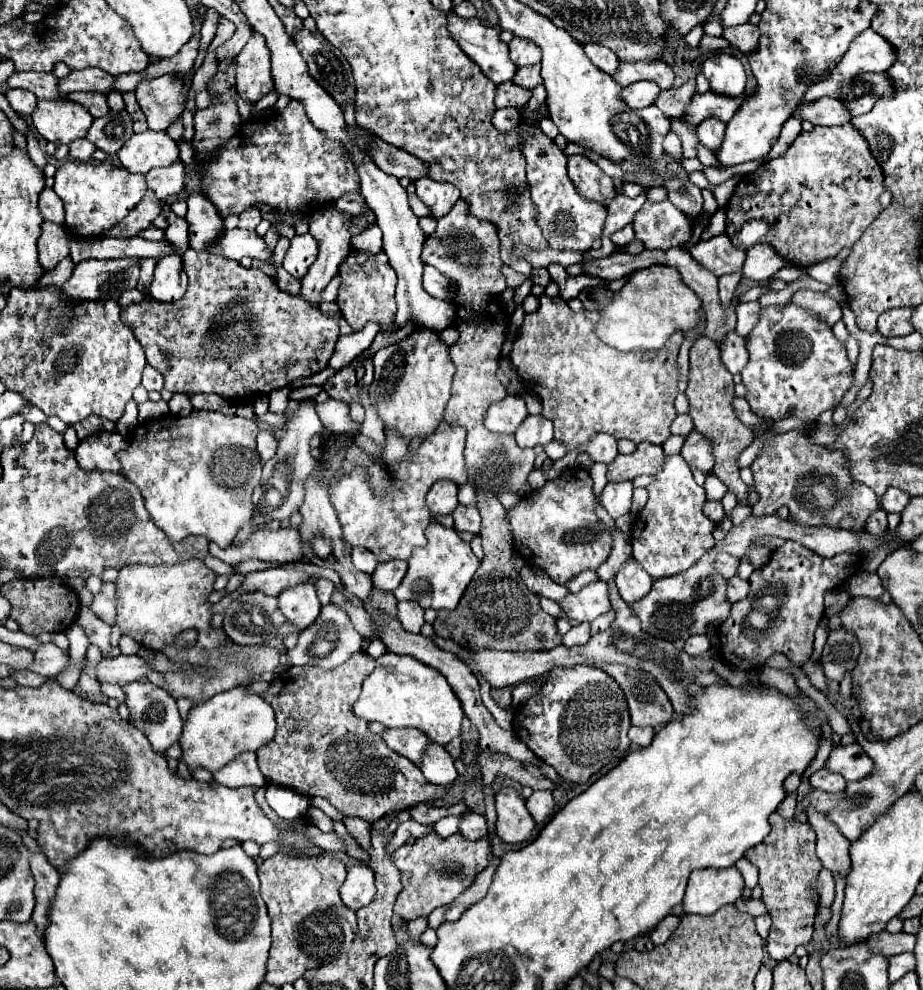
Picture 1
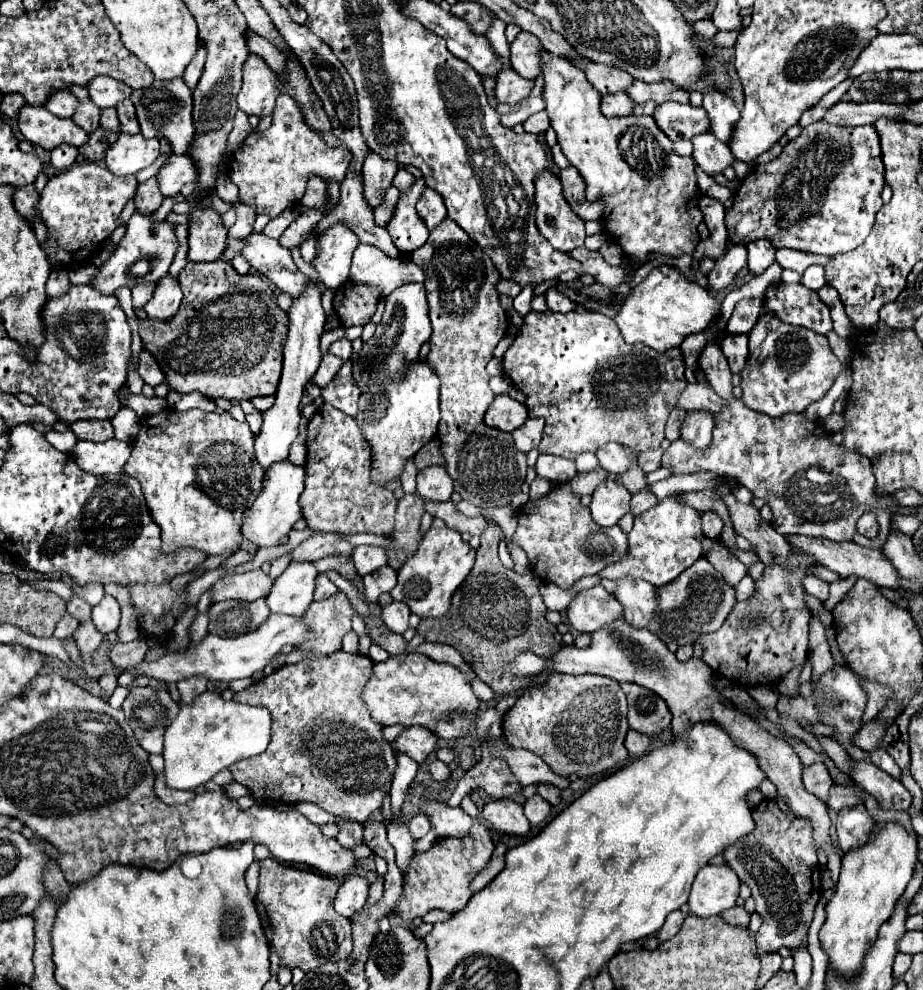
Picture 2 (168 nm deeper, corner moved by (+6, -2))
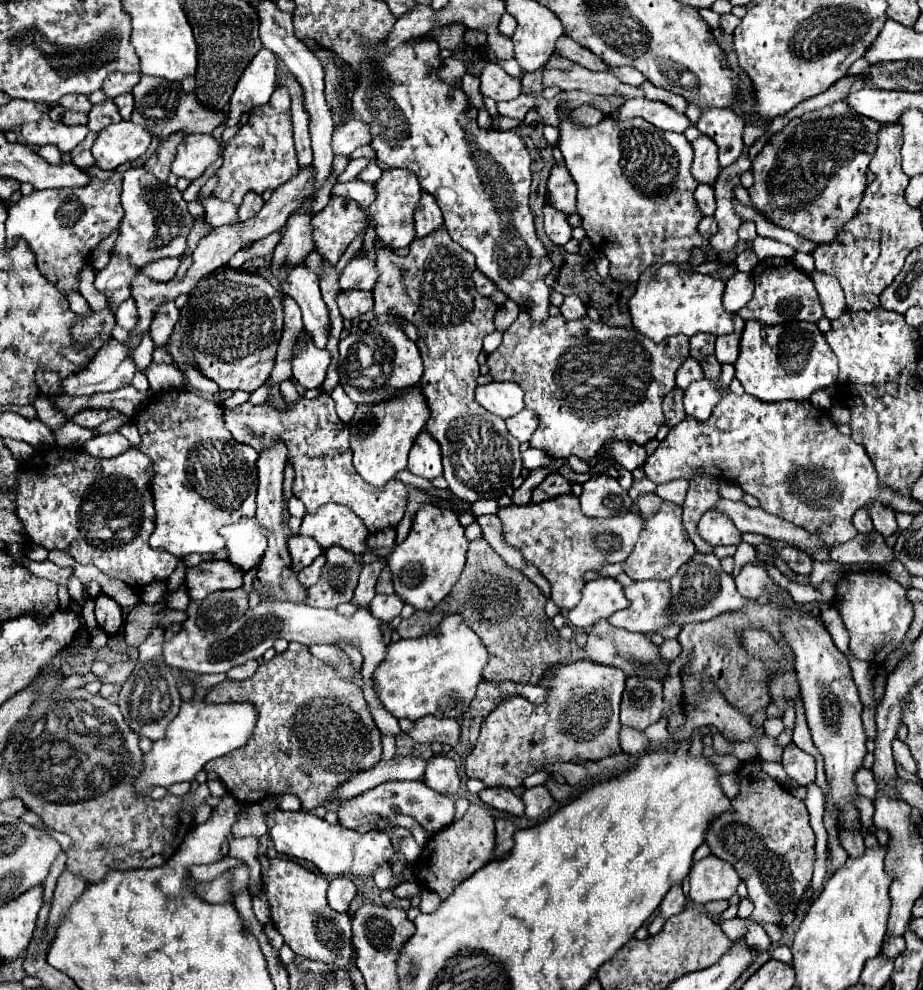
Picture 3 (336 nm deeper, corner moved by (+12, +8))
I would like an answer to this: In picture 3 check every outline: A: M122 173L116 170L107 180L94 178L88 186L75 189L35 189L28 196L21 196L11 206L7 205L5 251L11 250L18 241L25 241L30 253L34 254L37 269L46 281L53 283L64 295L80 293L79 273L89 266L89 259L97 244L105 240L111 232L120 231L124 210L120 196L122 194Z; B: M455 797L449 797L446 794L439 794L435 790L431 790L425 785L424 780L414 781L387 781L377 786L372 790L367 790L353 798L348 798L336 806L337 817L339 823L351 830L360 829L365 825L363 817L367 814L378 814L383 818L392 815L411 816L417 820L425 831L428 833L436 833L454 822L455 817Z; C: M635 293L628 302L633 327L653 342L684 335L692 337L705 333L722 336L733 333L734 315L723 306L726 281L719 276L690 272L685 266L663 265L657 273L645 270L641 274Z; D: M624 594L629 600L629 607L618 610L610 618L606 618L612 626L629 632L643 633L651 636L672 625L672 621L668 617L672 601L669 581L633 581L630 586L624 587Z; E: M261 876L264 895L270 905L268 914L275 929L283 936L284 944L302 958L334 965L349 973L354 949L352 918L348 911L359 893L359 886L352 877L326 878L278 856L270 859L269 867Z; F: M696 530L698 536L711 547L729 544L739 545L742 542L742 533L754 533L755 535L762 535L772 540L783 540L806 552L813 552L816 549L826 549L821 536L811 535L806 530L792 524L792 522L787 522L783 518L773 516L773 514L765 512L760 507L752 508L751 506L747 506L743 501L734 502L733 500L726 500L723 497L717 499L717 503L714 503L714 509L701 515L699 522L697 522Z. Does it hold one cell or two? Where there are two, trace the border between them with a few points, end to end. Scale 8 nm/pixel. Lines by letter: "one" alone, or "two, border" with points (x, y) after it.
A: one
B: one
C: one
D: one
E: two, border (329, 878), (325, 892), (326, 902), (336, 911), (347, 913)
F: two, border (713, 509), (720, 510), (741, 533)

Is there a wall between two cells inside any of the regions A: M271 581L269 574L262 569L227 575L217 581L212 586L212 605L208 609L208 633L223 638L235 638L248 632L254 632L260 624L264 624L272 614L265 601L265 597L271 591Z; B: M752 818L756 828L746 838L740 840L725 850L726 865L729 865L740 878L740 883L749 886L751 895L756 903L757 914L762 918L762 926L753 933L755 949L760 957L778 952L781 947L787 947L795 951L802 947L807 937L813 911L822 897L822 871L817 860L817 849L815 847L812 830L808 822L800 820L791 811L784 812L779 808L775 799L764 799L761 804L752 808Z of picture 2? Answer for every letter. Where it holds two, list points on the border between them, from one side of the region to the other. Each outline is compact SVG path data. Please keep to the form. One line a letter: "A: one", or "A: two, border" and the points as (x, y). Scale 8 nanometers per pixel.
A: two, border (264, 598), (259, 597), (252, 601), (229, 598), (212, 603)
B: one

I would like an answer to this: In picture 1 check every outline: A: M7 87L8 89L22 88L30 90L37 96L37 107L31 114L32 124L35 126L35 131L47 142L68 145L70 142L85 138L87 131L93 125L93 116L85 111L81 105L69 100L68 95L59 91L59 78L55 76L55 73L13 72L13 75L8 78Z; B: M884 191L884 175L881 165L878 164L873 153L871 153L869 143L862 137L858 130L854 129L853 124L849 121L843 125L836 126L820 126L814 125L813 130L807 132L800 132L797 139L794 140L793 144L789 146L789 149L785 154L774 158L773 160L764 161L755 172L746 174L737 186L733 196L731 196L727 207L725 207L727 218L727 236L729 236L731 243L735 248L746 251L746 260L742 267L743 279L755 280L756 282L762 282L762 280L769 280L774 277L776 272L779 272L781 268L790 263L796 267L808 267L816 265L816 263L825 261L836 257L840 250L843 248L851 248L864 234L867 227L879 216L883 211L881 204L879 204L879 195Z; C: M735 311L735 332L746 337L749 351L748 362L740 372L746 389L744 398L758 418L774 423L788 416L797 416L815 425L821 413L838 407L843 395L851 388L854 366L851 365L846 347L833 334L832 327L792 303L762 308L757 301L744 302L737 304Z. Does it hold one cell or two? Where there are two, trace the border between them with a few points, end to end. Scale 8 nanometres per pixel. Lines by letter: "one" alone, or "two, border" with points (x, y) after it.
A: two, border (68, 99), (53, 100), (38, 100)
B: two, border (745, 250), (758, 242), (765, 242), (788, 262)
C: two, border (762, 308), (759, 311), (759, 320), (746, 336)

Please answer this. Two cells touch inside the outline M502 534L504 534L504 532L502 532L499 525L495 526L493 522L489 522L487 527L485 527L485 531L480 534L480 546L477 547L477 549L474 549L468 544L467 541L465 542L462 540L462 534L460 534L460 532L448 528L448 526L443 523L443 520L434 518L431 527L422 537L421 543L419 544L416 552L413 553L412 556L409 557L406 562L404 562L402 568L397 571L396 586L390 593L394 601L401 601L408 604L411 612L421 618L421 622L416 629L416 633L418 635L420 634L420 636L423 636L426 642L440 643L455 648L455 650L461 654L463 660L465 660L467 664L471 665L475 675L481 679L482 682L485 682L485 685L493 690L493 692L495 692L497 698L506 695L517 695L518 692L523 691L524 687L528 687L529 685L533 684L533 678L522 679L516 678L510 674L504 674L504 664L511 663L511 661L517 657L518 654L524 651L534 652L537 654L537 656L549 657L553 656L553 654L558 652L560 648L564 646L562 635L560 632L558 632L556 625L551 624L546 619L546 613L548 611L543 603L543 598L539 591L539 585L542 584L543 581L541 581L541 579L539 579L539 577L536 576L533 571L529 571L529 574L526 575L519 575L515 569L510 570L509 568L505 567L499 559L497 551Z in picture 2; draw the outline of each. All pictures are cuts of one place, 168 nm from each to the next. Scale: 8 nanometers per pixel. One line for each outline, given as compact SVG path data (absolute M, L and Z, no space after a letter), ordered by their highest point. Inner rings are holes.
M434 518L422 537L416 552L397 571L397 582L390 595L394 601L408 604L411 612L421 619L440 618L449 610L453 594L464 582L476 560L476 549L462 540L462 534Z
M493 522L487 524L480 534L473 569L453 594L449 610L440 618L421 619L416 629L416 633L423 636L426 642L455 648L497 698L517 695L524 687L533 684L533 678L522 679L504 674L504 664L511 663L524 651L549 657L564 646L556 625L546 619L548 611L539 591L543 581L533 571L519 575L515 569L505 567L499 559L497 551L502 534L504 532L499 525L495 526Z

